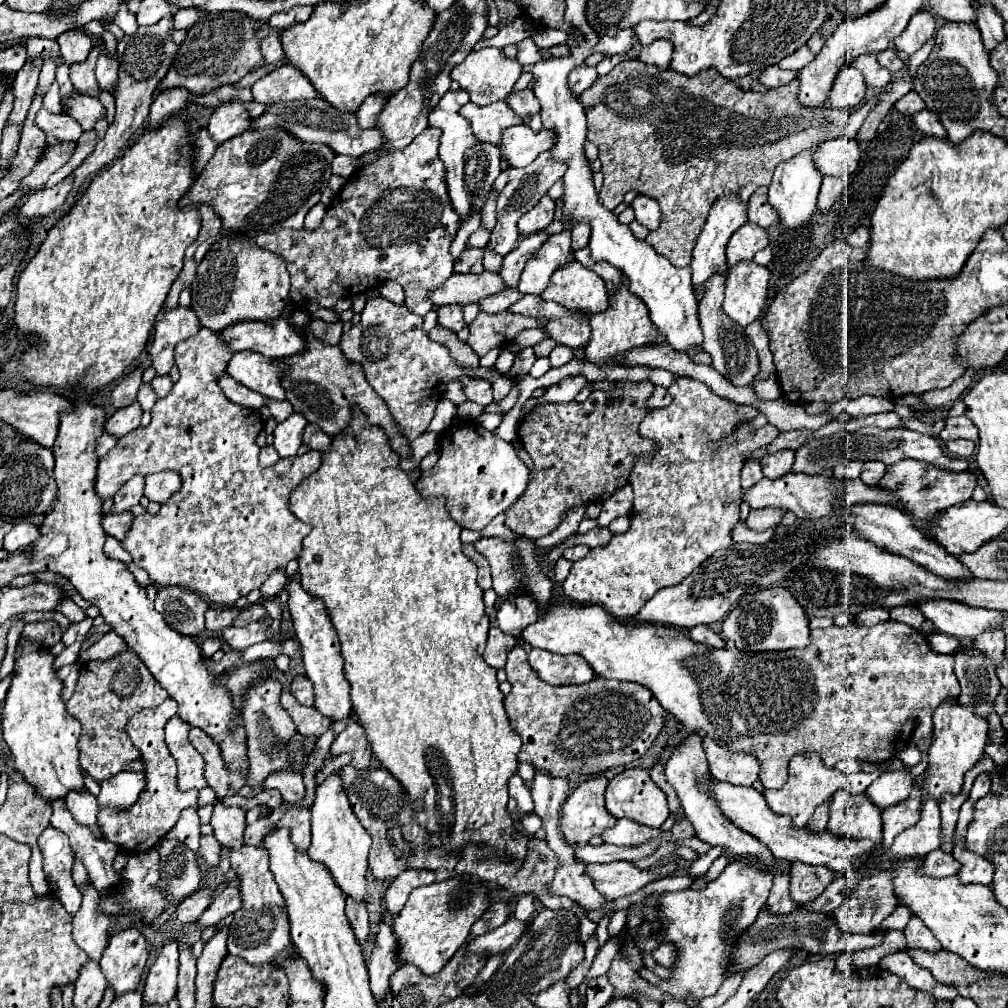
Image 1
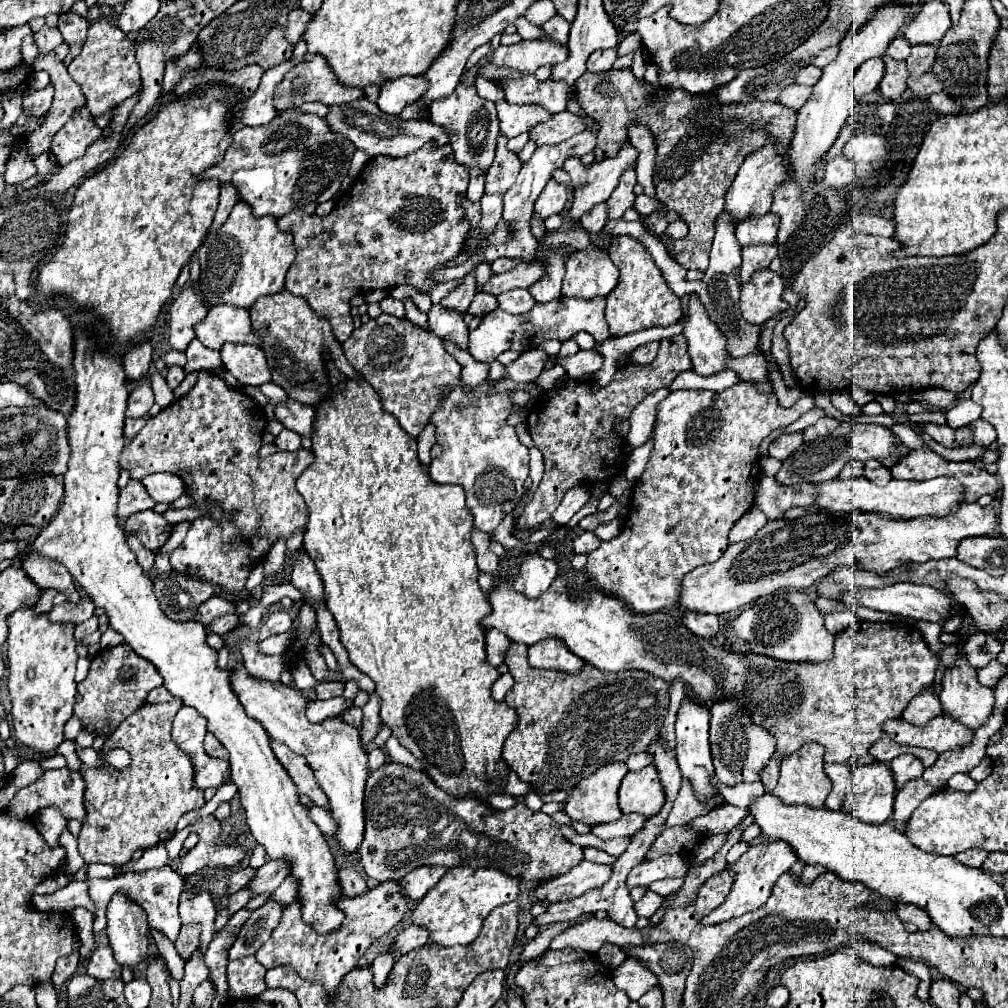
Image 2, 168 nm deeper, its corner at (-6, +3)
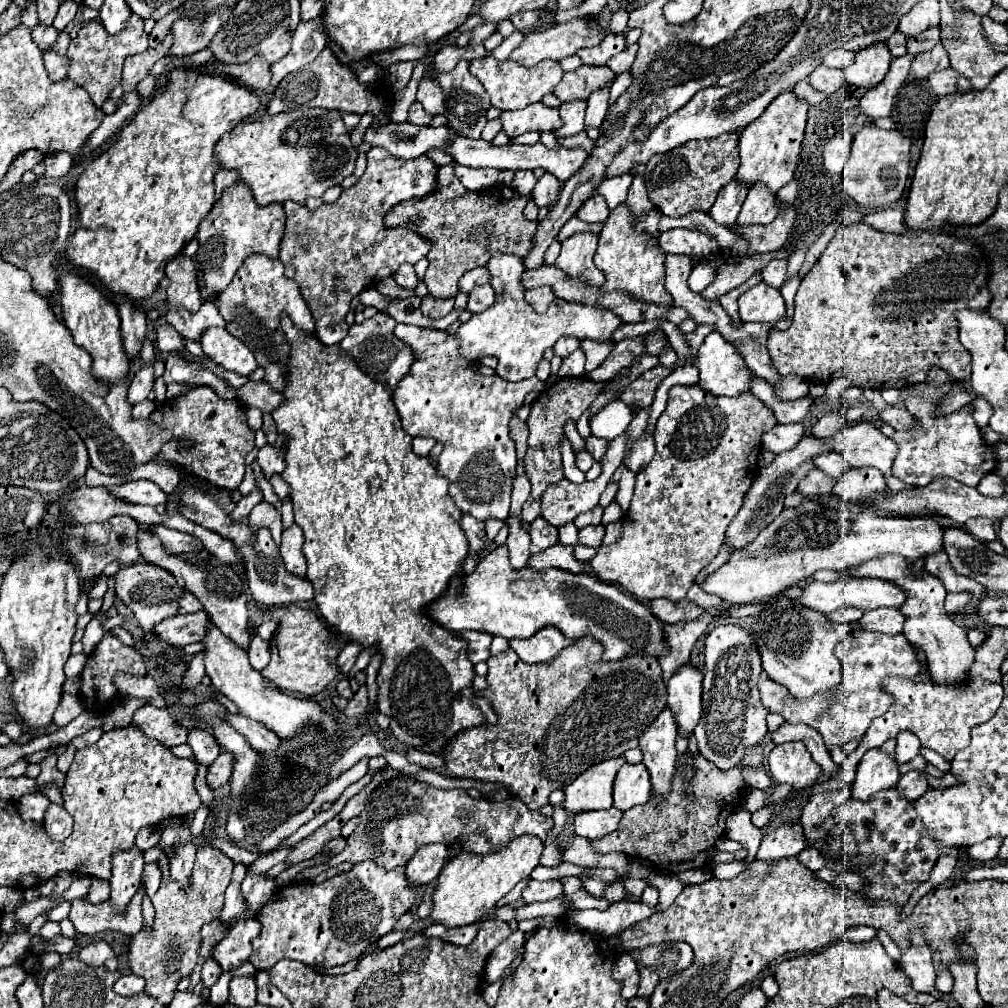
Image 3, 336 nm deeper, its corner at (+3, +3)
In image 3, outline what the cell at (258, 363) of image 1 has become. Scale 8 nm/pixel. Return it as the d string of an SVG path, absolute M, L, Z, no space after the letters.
M207 328L201 336L201 348L207 358L225 370L249 376L257 368L253 352L225 328Z

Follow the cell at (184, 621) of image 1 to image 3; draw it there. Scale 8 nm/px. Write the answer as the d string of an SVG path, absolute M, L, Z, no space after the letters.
M135 562L123 566L115 578L117 578L117 598L135 614L145 632L151 632L153 624L161 622L163 618L177 614L177 600L181 598L183 588L175 584L175 578L167 570L151 566L147 562Z

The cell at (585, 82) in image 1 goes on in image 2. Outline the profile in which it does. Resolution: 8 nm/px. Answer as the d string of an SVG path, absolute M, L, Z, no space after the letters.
M598 50L592 52L588 58L588 72L606 72L612 68L614 60L616 60L616 50Z

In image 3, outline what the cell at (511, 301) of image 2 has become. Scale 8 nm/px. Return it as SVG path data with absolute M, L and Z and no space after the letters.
M489 284L485 286L477 286L469 292L469 302L467 302L467 310L469 312L483 312L493 304L493 288Z

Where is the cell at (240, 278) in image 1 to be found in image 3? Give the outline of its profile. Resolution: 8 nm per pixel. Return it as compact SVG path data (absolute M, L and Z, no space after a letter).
M237 180L233 188L227 188L227 192L221 194L221 200L213 204L207 218L199 224L197 236L201 244L195 254L195 260L199 264L199 270L203 272L205 290L219 292L225 286L229 286L237 268L241 268L243 260L251 254L265 254L269 258L277 258L283 232L285 232L283 204L257 206L253 200L253 192L249 192L249 186Z

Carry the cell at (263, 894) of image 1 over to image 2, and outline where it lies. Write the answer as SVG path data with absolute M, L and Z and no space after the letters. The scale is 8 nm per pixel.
M268 898L266 904L262 904L260 908L256 908L250 914L250 920L246 920L246 924L240 928L228 958L238 960L246 956L254 956L260 950L260 946L270 938L274 928L280 924L282 912L284 912L284 906L272 898Z

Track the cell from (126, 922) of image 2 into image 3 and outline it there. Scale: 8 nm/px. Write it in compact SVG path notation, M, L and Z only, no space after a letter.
M133 846L129 852L113 852L113 876L111 876L111 902L119 912L129 904L131 896L141 886L143 872L143 852Z

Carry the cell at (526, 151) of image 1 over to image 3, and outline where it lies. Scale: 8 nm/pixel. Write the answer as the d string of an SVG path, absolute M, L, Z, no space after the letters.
M575 100L575 102L565 102L559 106L561 112L561 120L563 126L559 130L555 130L555 136L573 136L579 134L585 128L585 108L587 108L587 100Z

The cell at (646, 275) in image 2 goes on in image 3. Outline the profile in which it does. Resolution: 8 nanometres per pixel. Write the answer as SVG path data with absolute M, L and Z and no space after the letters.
M621 204L611 210L611 216L603 224L599 234L599 244L595 252L595 266L607 276L601 292L611 290L627 290L637 300L653 302L653 304L671 304L671 296L665 290L665 252L659 246L659 220L661 212L651 208L641 216L633 216L627 204Z

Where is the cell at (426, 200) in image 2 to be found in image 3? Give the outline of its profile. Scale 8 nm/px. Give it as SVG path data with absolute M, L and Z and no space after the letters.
M375 146L367 152L367 170L359 184L343 190L335 202L321 204L317 210L307 210L305 205L292 200L283 203L287 228L279 260L285 264L285 276L301 286L301 296L315 320L315 334L323 344L333 346L343 340L349 330L345 314L361 290L391 276L401 264L415 264L427 256L429 242L415 228L401 226L387 230L383 228L383 216L401 200L429 196L437 184L437 170L439 166L427 156L401 160Z

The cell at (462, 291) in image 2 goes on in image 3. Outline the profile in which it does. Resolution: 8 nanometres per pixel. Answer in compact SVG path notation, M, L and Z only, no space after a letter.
M455 162L439 168L439 184L431 196L421 200L405 200L391 208L385 216L385 228L411 224L431 242L431 250L427 254L429 268L423 280L429 294L435 298L457 296L459 278L477 266L485 266L497 252L509 252L521 258L527 256L533 246L531 238L537 230L537 222L529 222L523 216L531 196L523 196L509 186L499 184L497 188L471 192L453 174L453 166Z

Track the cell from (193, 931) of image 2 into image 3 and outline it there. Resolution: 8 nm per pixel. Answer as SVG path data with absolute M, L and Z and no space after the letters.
M201 846L197 850L197 860L193 866L191 880L181 888L173 878L161 882L161 888L153 896L155 922L149 928L141 928L135 936L129 938L127 954L131 970L145 978L145 992L157 998L161 1004L169 1004L175 996L179 980L191 976L201 948L201 926L215 920L223 910L223 894L231 882L233 860L221 850L211 846Z

